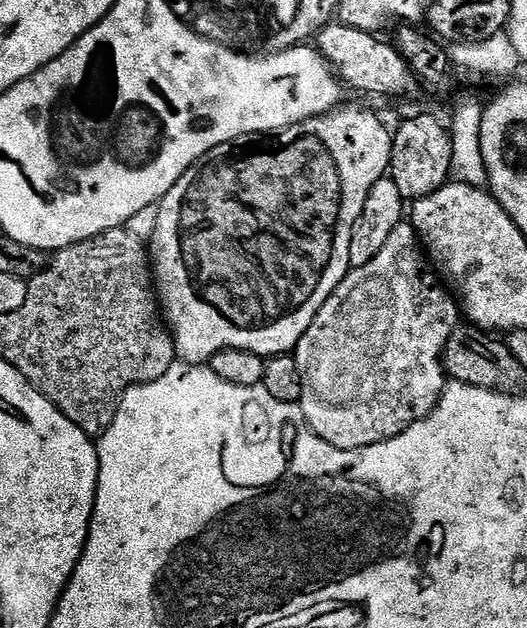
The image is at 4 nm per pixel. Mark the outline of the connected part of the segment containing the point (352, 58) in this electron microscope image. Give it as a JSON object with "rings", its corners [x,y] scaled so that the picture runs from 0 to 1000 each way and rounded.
{"rings":[[[632,33],[596,57],[596,73],[609,91],[662,140],[693,145],[698,151],[774,151],[793,139],[793,126],[774,96],[759,86],[757,75],[736,68],[719,54]]]}

